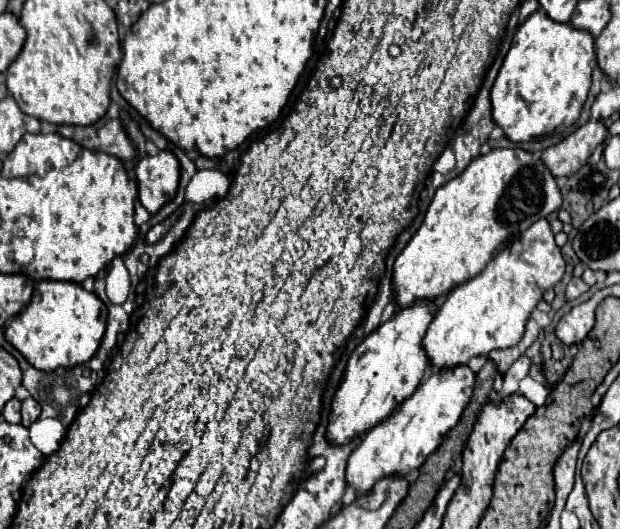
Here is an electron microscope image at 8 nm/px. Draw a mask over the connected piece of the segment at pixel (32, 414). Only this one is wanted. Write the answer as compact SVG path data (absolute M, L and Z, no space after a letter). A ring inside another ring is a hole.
M33 398L23 400L23 406L21 406L21 416L23 416L23 420L21 420L21 424L23 424L25 428L29 428L29 426L39 418L39 414L41 414L41 406L39 406Z

